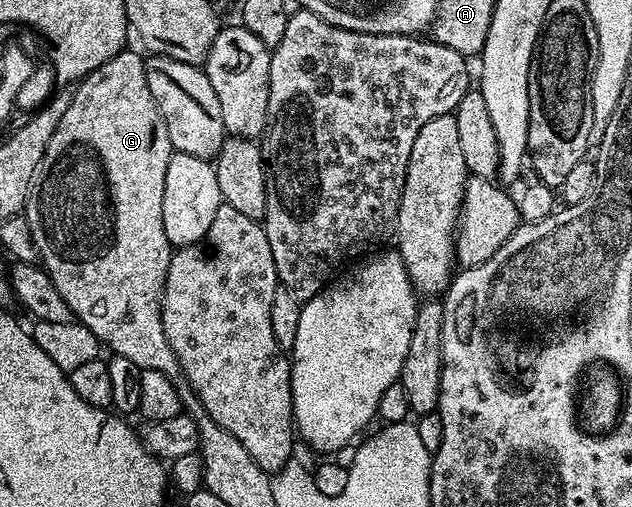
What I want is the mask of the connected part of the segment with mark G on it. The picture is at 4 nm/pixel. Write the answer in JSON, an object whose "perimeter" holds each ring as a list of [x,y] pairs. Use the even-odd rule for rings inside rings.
{"perimeter":[[[123,50],[115,54],[103,66],[95,69],[90,76],[76,85],[71,106],[67,106],[55,134],[51,134],[51,142],[47,142],[47,150],[33,171],[33,180],[29,184],[29,193],[25,199],[23,215],[31,226],[31,238],[37,247],[40,267],[51,278],[55,290],[63,294],[63,302],[71,306],[77,323],[87,326],[91,334],[100,340],[110,353],[127,358],[135,362],[135,366],[142,370],[159,370],[161,374],[177,378],[181,376],[181,367],[175,358],[175,350],[171,350],[171,342],[167,342],[167,334],[163,330],[163,314],[161,313],[161,299],[165,293],[165,279],[169,263],[174,254],[174,247],[167,238],[167,230],[163,230],[163,190],[167,182],[167,166],[173,157],[171,138],[167,134],[167,122],[163,114],[159,114],[159,106],[155,98],[151,98],[151,86],[147,86],[145,60],[137,52]]]}

